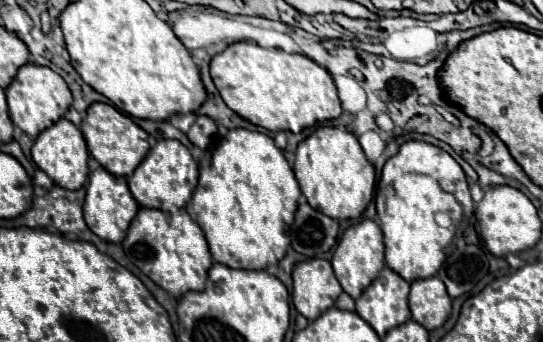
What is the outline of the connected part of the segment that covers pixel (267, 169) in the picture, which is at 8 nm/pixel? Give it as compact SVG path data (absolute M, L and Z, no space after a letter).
M234 128L200 160L200 180L192 194L192 210L216 262L230 264L230 268L264 270L270 264L278 264L290 246L290 226L294 222L298 198L300 184L274 140L256 130Z

